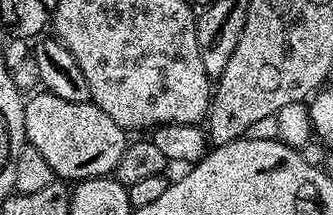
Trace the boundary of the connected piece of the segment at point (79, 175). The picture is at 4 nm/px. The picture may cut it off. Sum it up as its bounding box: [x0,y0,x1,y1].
[24,92,130,183]

